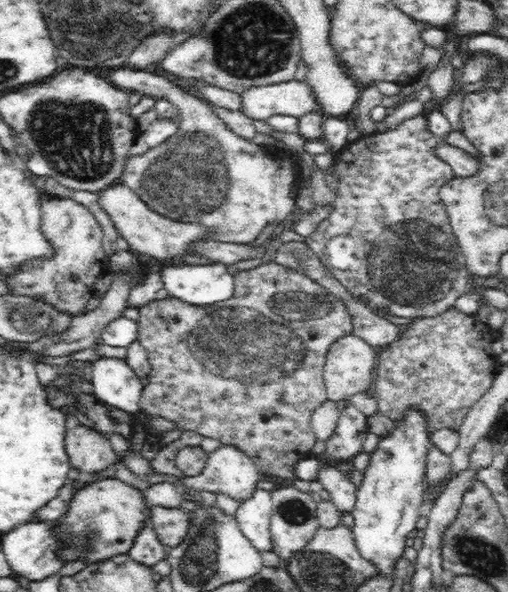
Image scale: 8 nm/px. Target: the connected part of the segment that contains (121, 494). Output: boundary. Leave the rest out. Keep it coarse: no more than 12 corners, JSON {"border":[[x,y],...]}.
{"border":[[105,477],[61,518],[60,556],[127,555],[150,522],[141,490]]}

